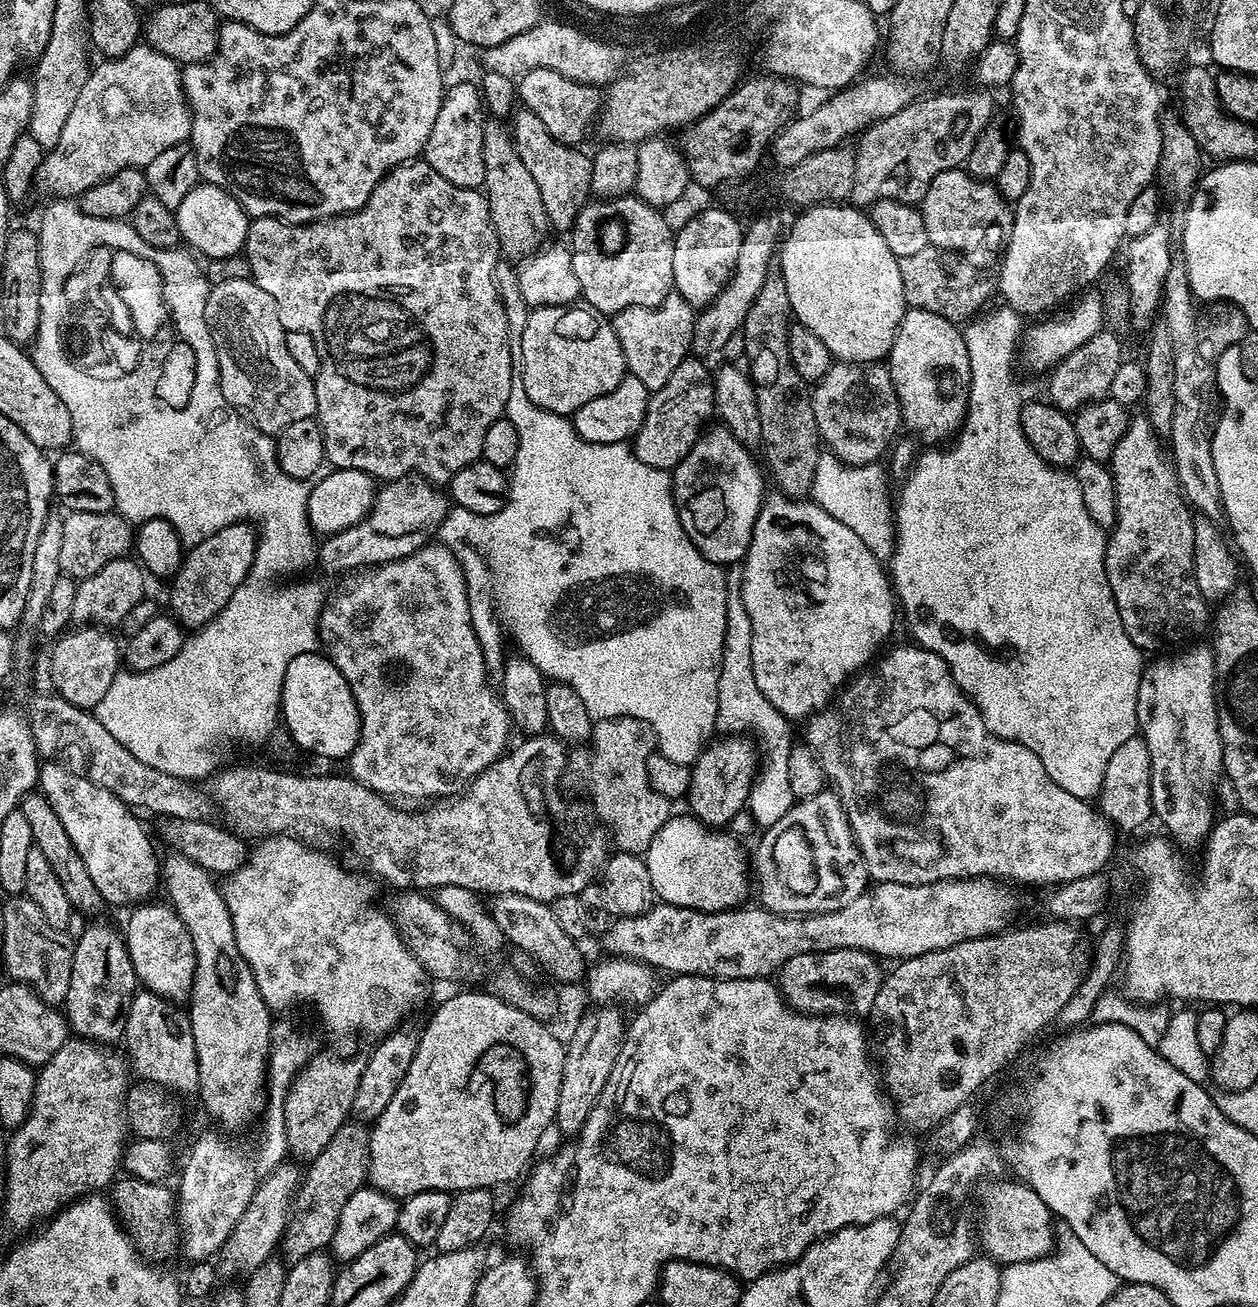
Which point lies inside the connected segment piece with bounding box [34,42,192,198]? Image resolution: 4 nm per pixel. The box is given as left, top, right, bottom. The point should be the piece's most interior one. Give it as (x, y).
(133, 106)

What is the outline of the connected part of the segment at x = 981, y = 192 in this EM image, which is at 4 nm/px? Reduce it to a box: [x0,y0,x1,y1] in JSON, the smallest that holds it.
[918,168,1010,254]

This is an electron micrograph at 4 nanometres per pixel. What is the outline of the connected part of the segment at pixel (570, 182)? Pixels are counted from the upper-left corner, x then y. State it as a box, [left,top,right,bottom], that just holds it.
[510,106,592,234]

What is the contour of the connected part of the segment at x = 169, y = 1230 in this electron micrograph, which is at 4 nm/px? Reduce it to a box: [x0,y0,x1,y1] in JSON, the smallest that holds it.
[110,1178,182,1262]

